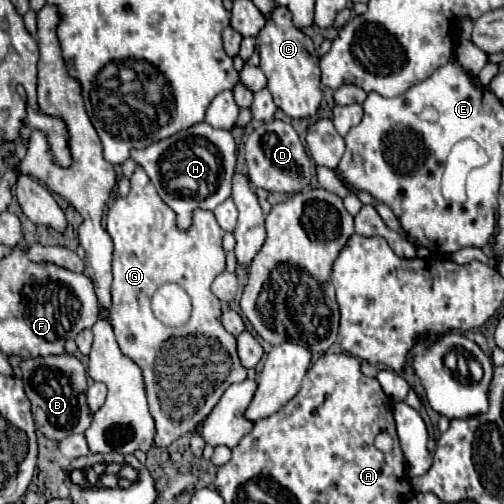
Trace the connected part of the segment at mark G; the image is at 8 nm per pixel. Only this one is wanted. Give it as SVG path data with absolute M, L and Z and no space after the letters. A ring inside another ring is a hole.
M139 165L135 167L135 173L131 177L129 195L127 197L121 197L119 193L115 195L115 203L111 205L105 221L107 221L107 231L115 243L113 285L111 285L113 305L107 313L107 319L115 329L115 337L123 355L135 359L135 363L139 363L139 367L143 369L149 409L157 425L155 445L167 447L183 433L193 431L207 417L211 407L215 407L215 403L231 383L239 383L247 379L247 369L241 365L237 357L237 341L221 325L219 319L221 301L211 293L211 283L215 275L219 275L219 271L225 271L225 251L221 245L225 231L217 225L213 211L205 211L205 209L193 211L193 223L187 231L179 229L175 211L163 203L151 179ZM163 287L169 289L180 287L189 295L193 303L193 311L183 327L167 327L153 315L151 297L157 289Z

